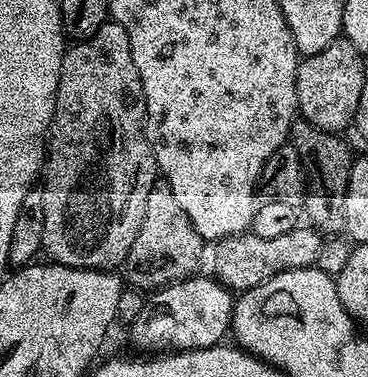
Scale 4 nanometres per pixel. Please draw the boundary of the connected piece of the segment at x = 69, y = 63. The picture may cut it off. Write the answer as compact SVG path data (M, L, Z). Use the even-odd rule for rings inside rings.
M106 20L104 25L87 39L70 44L63 55L63 63L59 67L59 87L55 95L55 111L53 122L49 125L47 134L47 152L43 166L43 249L50 253L52 260L59 265L66 265L72 269L99 269L113 271L124 266L131 251L135 237L143 227L144 212L147 209L147 195L152 185L158 180L159 170L153 148L145 138L145 99L141 96L141 80L139 71L135 71L135 59L131 59L129 50L129 36L116 21Z

